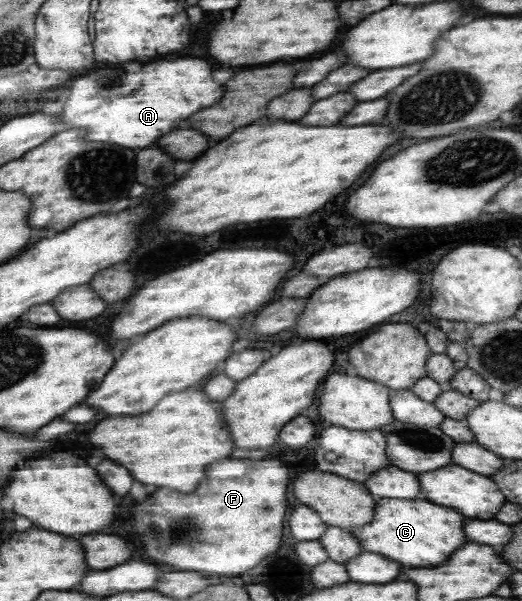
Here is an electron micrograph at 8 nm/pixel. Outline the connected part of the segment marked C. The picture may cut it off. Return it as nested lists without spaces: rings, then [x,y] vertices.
[[[379,498],[373,524],[353,529],[353,536],[359,540],[365,552],[381,554],[389,560],[395,560],[403,566],[429,568],[443,564],[459,546],[467,542],[463,534],[463,522],[466,516],[454,508],[445,508],[427,500],[389,500]]]

